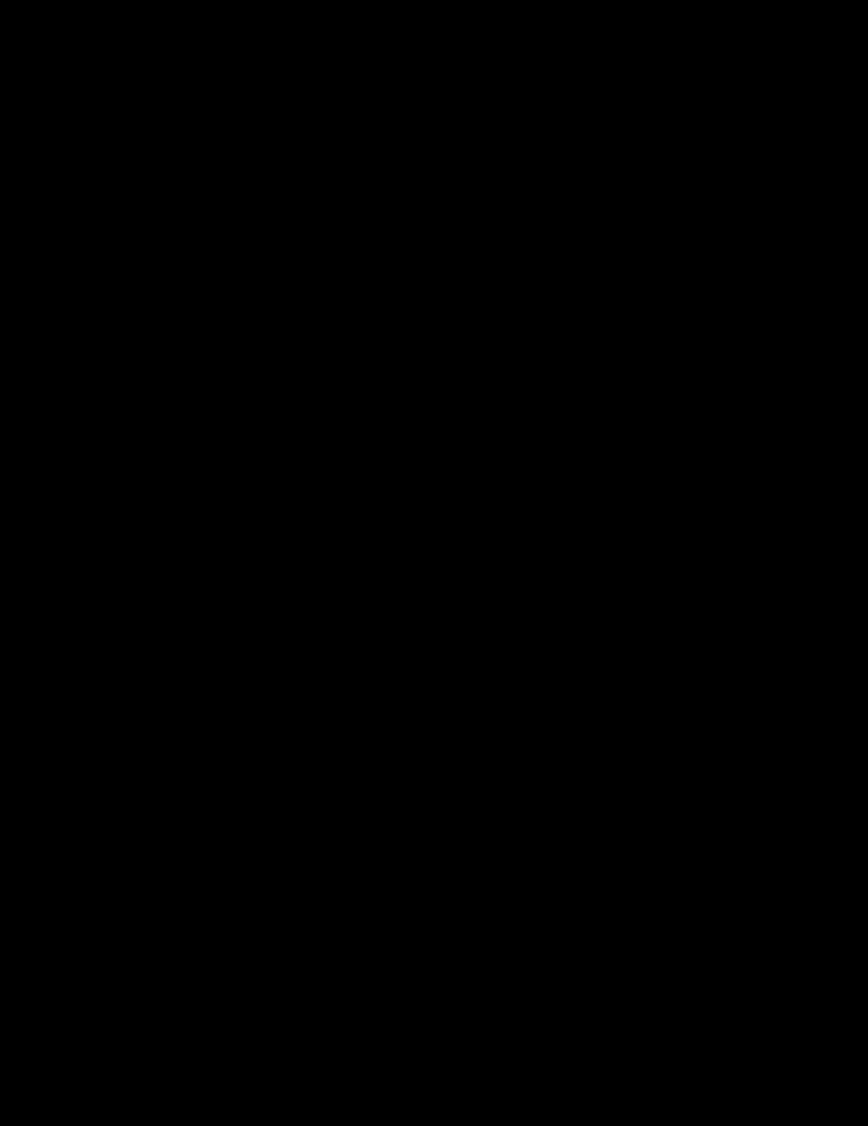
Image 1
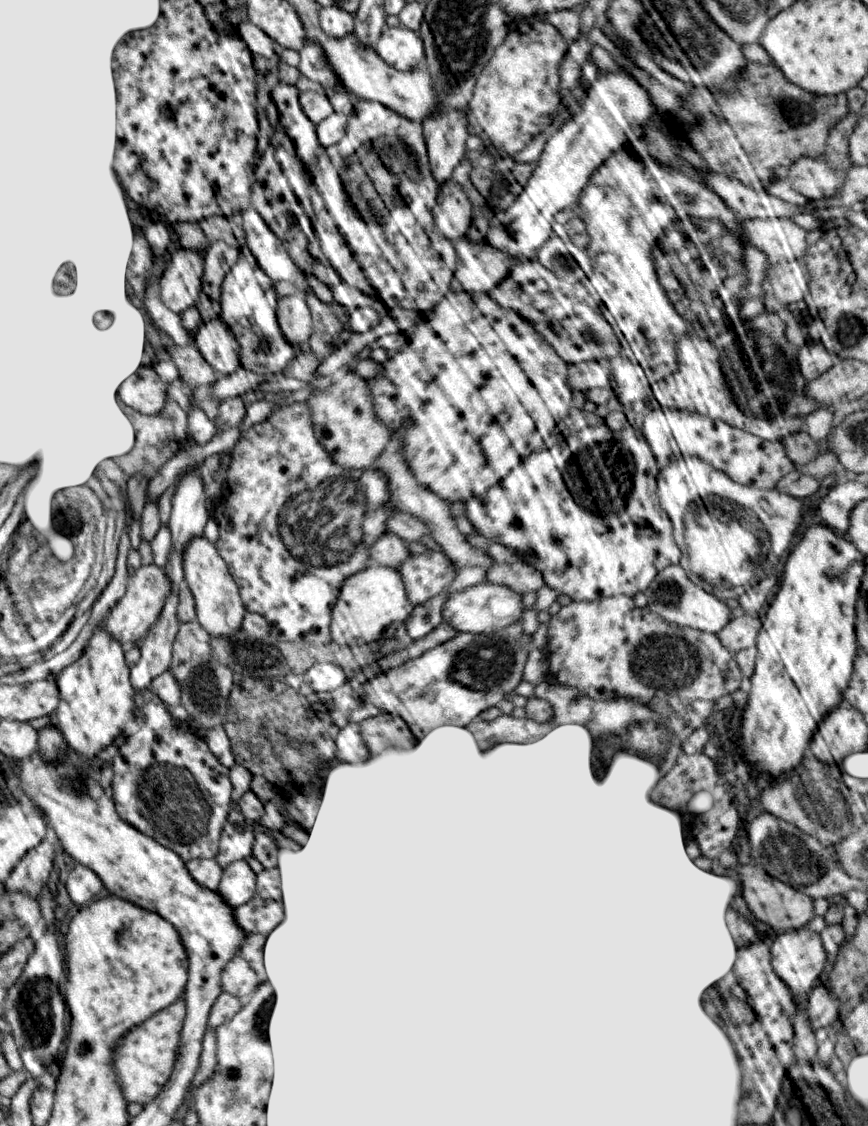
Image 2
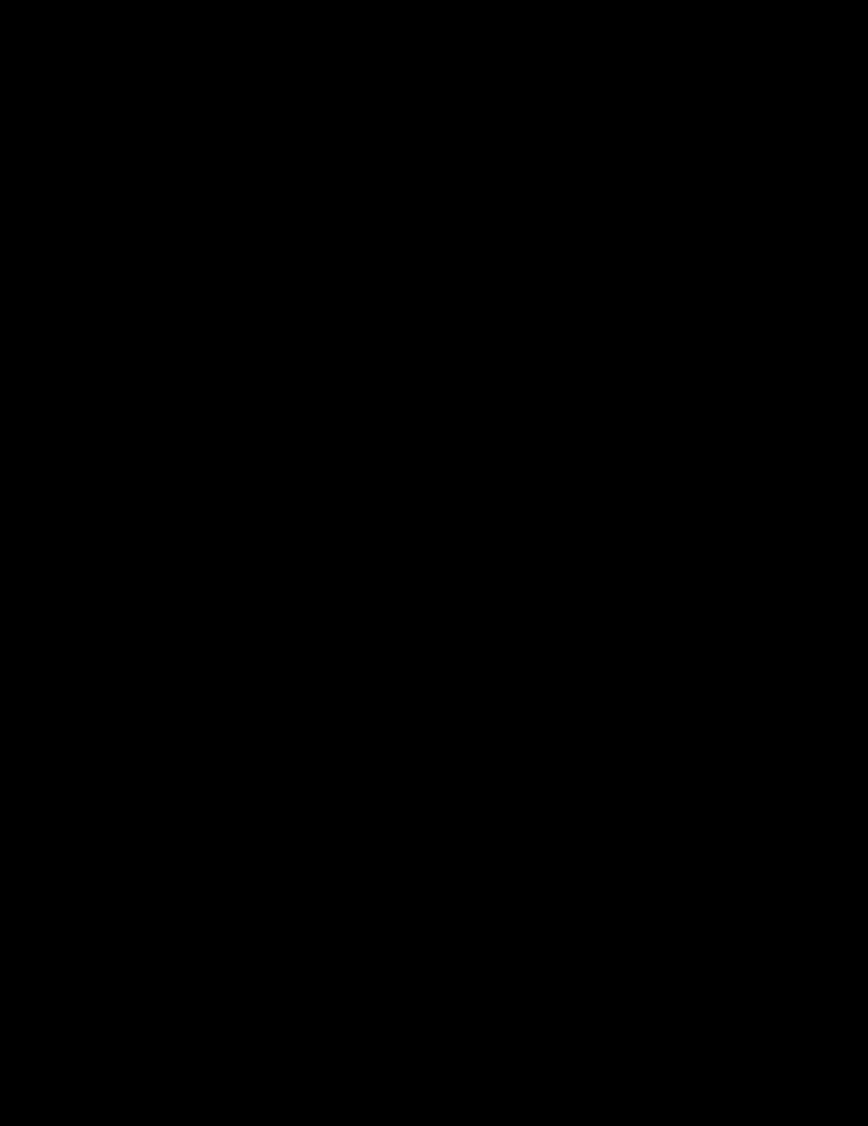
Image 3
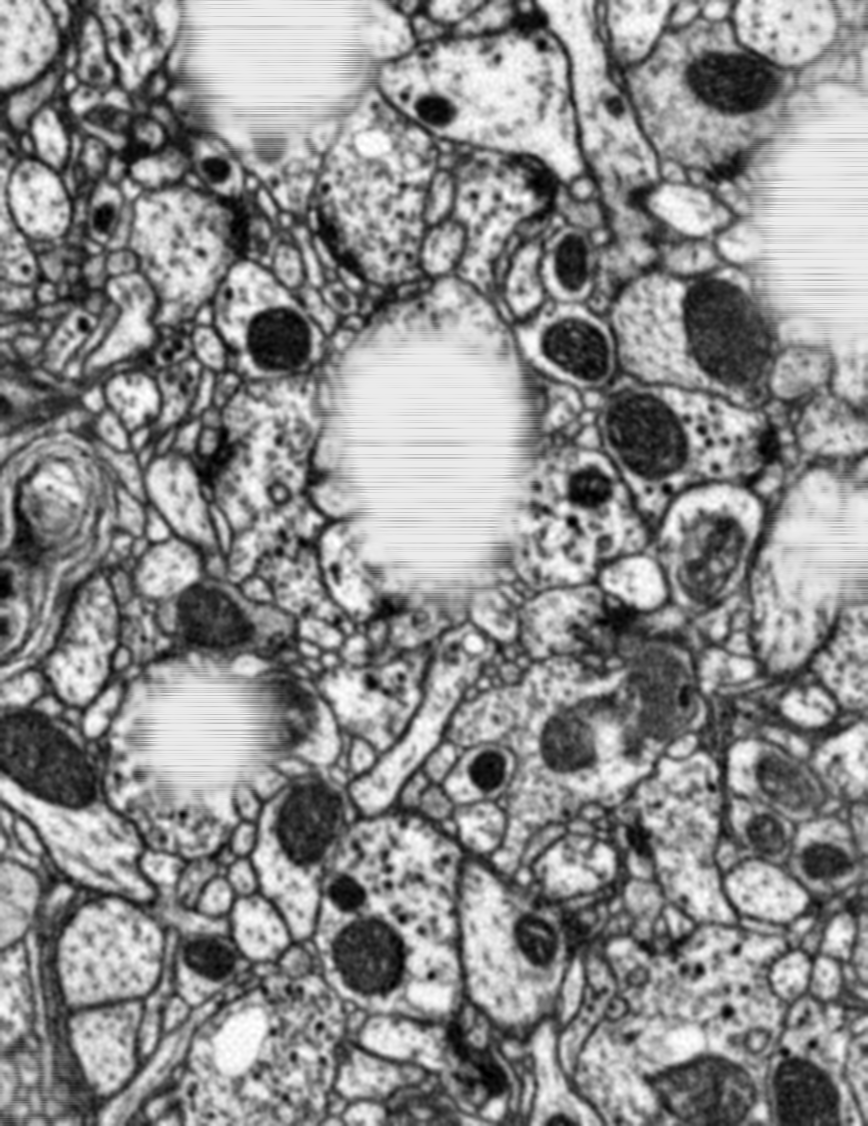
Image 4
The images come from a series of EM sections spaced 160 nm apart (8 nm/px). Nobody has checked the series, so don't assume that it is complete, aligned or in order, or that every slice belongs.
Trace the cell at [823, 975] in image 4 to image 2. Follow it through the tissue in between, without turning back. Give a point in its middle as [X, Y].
[824, 1008]

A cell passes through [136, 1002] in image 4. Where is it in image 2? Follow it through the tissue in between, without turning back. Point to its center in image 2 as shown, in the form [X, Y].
[144, 1059]

